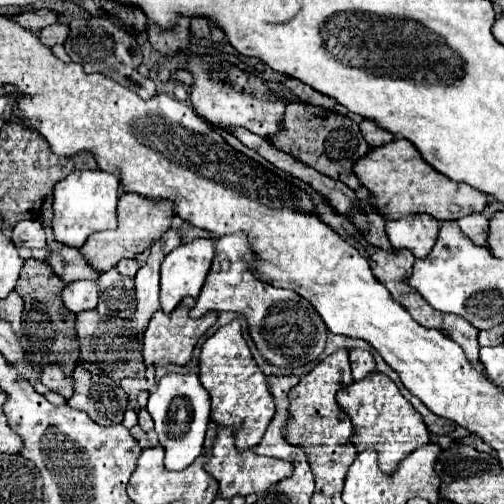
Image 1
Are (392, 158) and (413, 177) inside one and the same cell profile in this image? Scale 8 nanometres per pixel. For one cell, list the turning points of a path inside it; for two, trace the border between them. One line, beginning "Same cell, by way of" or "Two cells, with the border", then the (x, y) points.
Same cell, by way of (406, 165)

